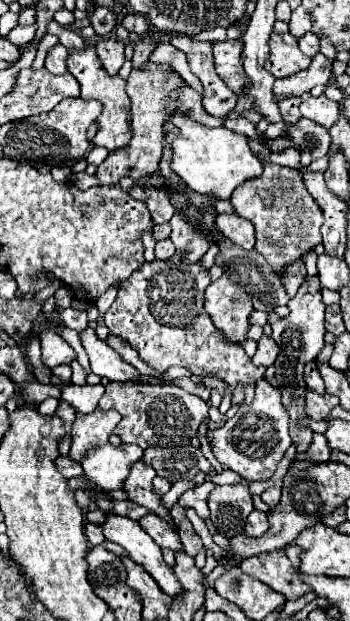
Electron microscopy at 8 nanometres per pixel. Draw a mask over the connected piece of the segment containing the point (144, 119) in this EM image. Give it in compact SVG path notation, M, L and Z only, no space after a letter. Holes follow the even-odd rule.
M150 36L142 38L134 46L132 66L136 66L136 68L132 68L132 74L130 74L128 86L126 86L126 94L130 96L130 102L132 102L130 104L132 140L130 140L128 146L110 152L108 158L98 166L96 178L104 186L112 186L124 176L130 176L132 180L140 180L140 178L156 172L158 162L162 158L162 124L168 118L168 112L172 112L178 106L178 90L182 86L186 86L186 84L184 84L182 76L174 68L170 68L166 64L152 64L152 62L148 62L148 56L152 54L154 48L156 48L156 44L152 44ZM138 66L144 66L144 68L138 68Z

